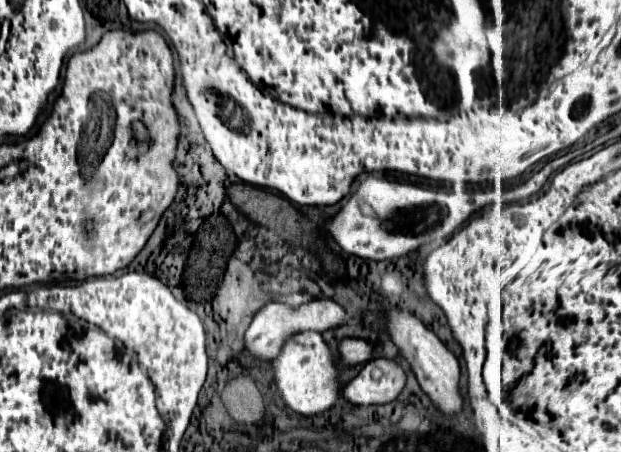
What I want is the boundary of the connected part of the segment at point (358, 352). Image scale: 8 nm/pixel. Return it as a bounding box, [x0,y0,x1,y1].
[340,338,374,364]

